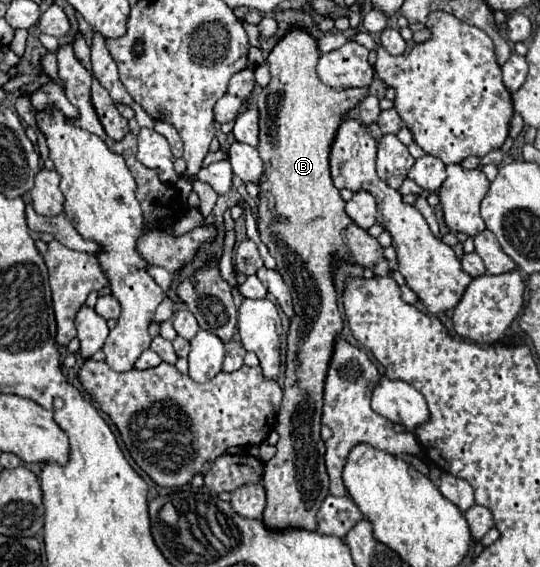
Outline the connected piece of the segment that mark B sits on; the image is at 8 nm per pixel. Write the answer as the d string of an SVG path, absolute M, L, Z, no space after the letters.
M290 27L290 31L274 45L268 55L270 83L258 95L260 111L260 157L264 161L264 175L260 179L260 205L258 205L258 231L262 241L268 245L270 255L278 263L278 273L290 287L294 299L294 319L288 329L288 349L286 349L286 377L284 377L284 399L276 415L275 431L278 433L276 457L264 465L264 489L266 489L266 509L262 521L272 531L284 529L306 529L316 531L316 513L328 495L328 473L324 467L324 441L320 439L320 417L322 417L322 391L326 367L330 363L330 351L334 339L342 331L342 317L336 303L336 289L332 285L332 263L336 259L348 259L352 263L375 265L376 276L390 276L392 269L384 259L384 247L376 237L368 235L358 227L344 211L344 201L340 191L334 187L330 177L330 149L340 123L346 113L354 109L366 95L366 87L352 87L336 91L324 85L316 73L316 63L320 59L318 41L302 27Z

